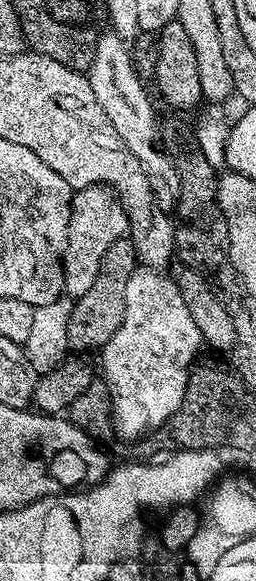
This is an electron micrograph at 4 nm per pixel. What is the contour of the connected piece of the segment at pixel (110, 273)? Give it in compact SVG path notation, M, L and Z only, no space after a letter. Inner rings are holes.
M114 238L99 265L99 277L95 277L95 285L83 293L83 297L75 300L71 309L71 321L67 321L67 337L69 346L76 351L100 352L101 348L115 337L115 329L123 321L123 309L127 297L127 281L131 281L131 273L139 265L137 251L133 248L132 239Z

